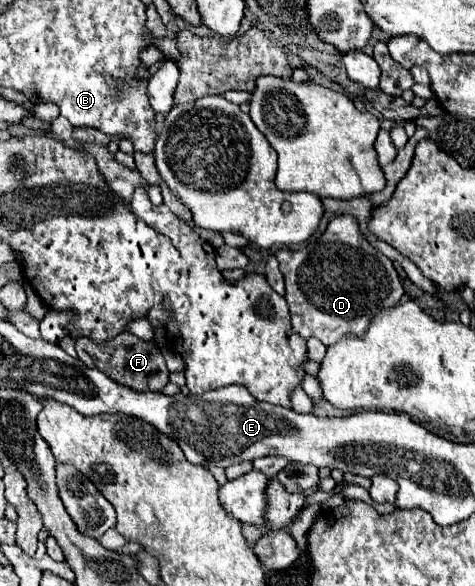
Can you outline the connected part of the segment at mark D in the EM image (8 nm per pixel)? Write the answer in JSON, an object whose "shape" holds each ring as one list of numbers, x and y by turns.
{"shape":[[342,214,330,220,326,232,316,244,304,246,300,250,278,250,276,254,284,280,286,280,286,302,292,316,292,328,302,338,318,338,322,344,330,346,338,342,344,334,362,334,368,328,370,316,382,308,396,306,404,294,400,276,390,258,376,250,360,232,358,220,350,214]]}

